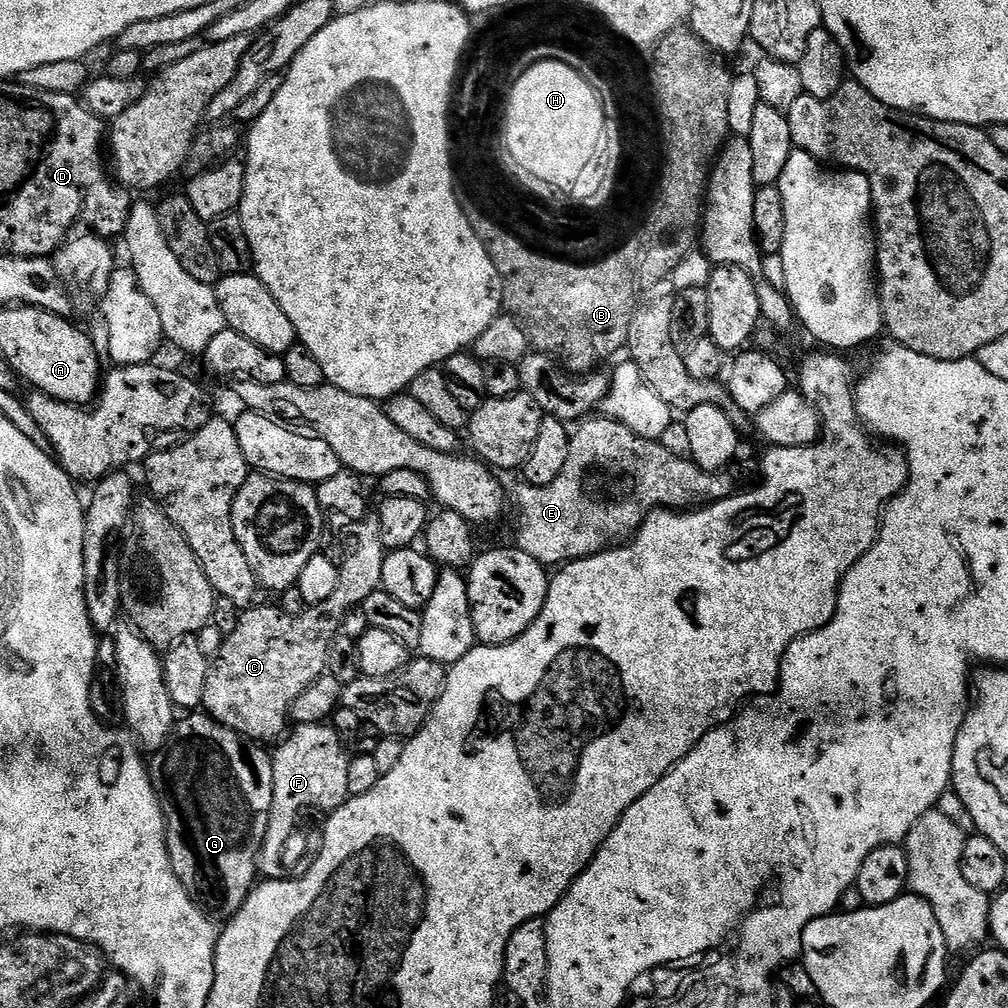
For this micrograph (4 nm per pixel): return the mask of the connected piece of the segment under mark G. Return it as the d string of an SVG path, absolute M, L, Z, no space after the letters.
M200 714L185 715L188 717L177 723L167 742L151 753L150 775L164 812L168 857L174 874L201 908L231 918L246 902L258 880L257 860L264 841L264 829L258 824L256 828L256 816L267 817L272 809L272 756L264 749L267 747L245 740L211 716L196 715Z

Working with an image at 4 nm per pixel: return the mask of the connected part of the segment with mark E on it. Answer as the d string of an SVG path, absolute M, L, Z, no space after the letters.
M607 418L592 419L585 419L579 425L581 428L572 432L570 455L566 458L566 466L563 468L562 474L558 474L558 478L554 478L554 482L550 482L550 486L534 486L533 484L521 483L519 485L520 489L516 492L516 540L514 540L514 544L515 547L521 548L526 554L530 554L530 558L534 558L540 564L563 566L571 561L584 560L588 556L593 556L599 552L607 552L610 548L618 548L622 544L627 544L636 535L636 531L644 525L644 519L651 512L657 510L695 510L704 507L706 504L717 504L720 500L725 500L727 496L733 495L731 471L707 472L702 470L690 458L670 454L670 451L666 450L659 440L647 440L638 434L634 434L634 430L622 426L622 422Z

